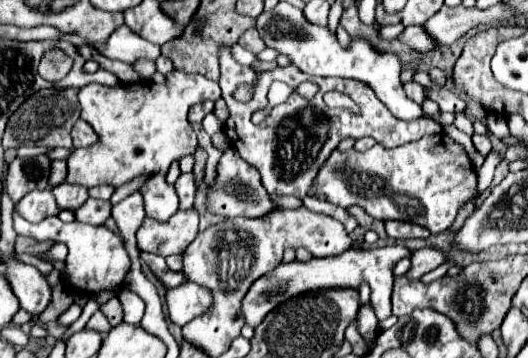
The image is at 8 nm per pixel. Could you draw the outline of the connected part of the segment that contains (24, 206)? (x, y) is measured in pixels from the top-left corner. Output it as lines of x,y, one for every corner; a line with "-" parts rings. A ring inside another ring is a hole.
44,189
44,191
30,191
26,197
22,197
18,203
16,203
16,213
32,223
38,223
42,221
44,217
48,215
56,215
60,209
50,193
50,189

